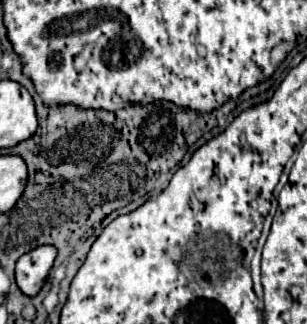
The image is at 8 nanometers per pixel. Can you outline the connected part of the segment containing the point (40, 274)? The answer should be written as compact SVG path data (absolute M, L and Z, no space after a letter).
M42 245L18 259L16 283L26 295L34 297L42 289L50 273L50 267L54 263L54 257L56 257L56 249L52 245Z

